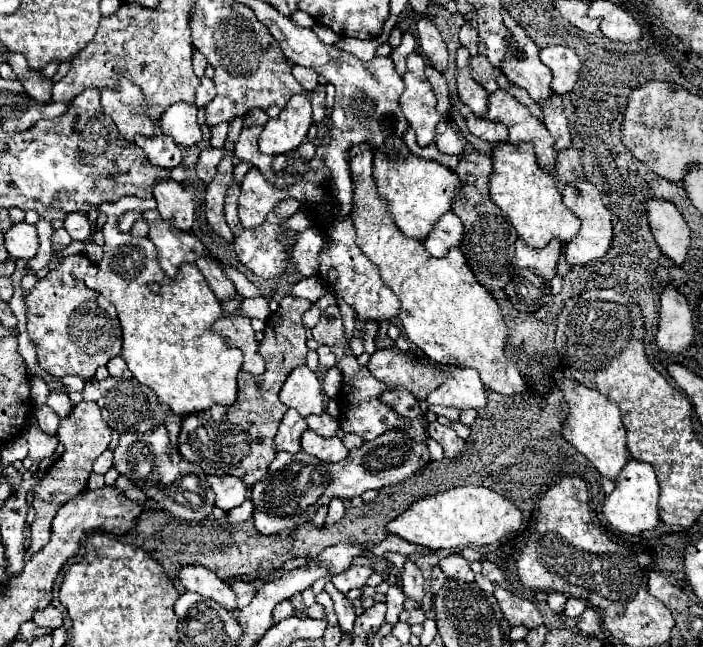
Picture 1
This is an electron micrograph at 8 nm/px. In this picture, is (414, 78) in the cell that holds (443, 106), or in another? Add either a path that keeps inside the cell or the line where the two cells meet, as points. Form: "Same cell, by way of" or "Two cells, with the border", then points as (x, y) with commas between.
Two cells, with the border (428, 64), (425, 69), (425, 75), (436, 95), (436, 108), (445, 117)

